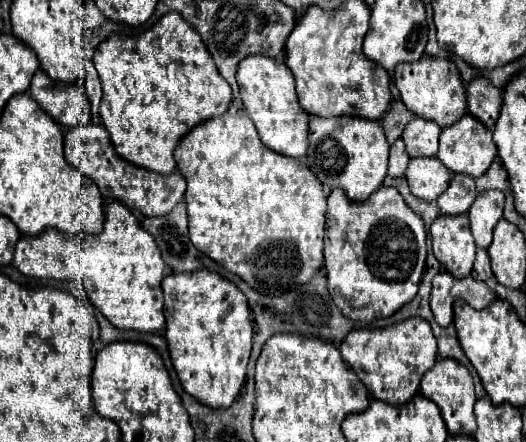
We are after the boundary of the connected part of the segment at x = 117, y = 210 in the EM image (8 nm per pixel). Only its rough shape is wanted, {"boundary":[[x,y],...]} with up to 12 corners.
{"boundary":[[110,202],[64,234],[68,278],[120,330],[164,326],[164,260]]}

